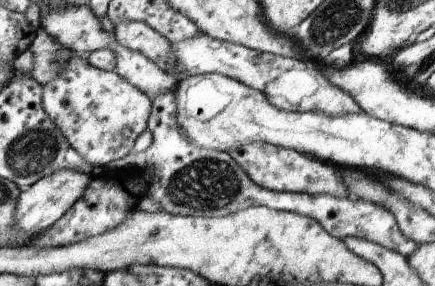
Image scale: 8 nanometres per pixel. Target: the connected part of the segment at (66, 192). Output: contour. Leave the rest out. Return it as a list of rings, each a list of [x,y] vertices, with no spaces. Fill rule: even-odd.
[[[64,169],[64,171],[45,176],[44,179],[40,179],[40,182],[35,184],[35,187],[22,191],[16,203],[16,231],[24,231],[24,233],[30,233],[34,236],[40,234],[40,231],[47,230],[55,222],[59,222],[86,194],[88,187],[91,186],[92,177],[92,175],[86,175],[80,171]]]

